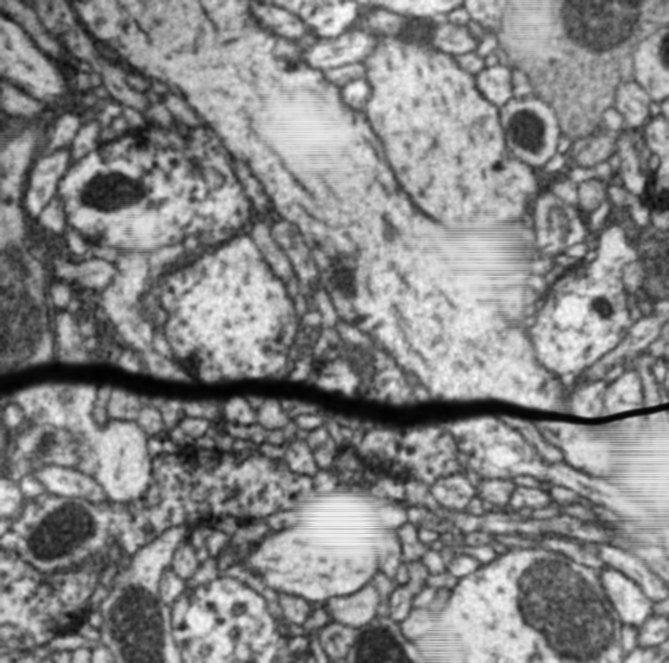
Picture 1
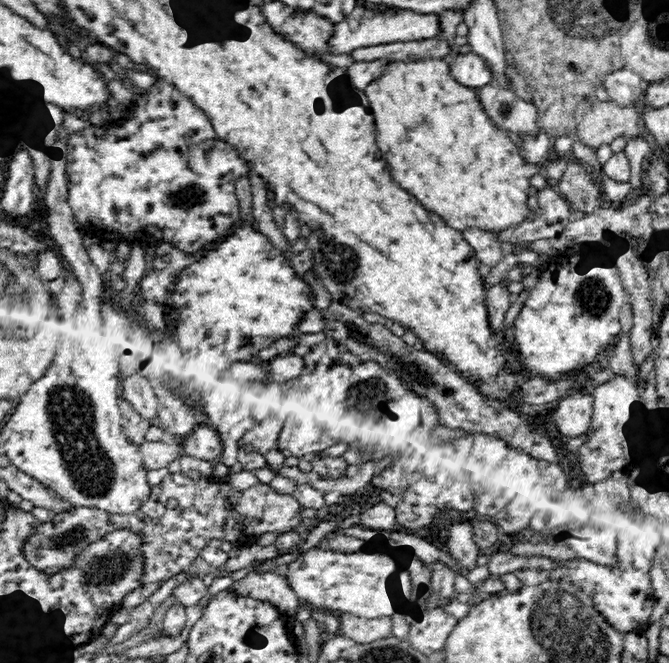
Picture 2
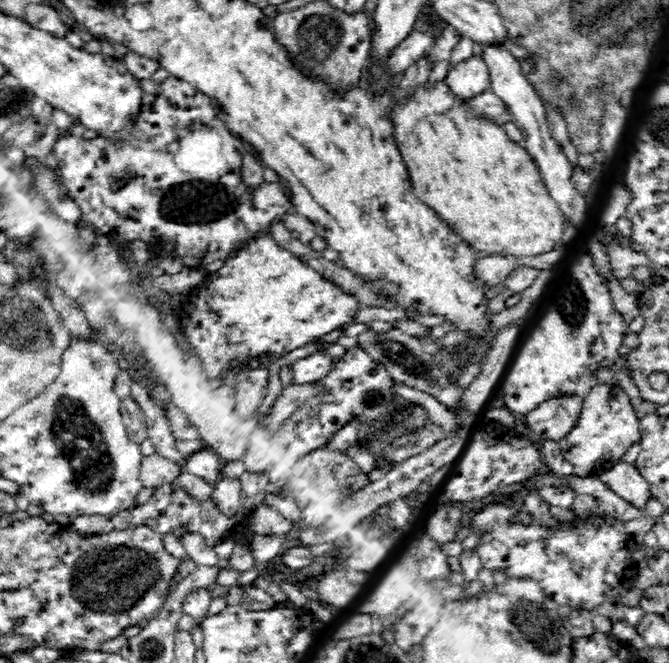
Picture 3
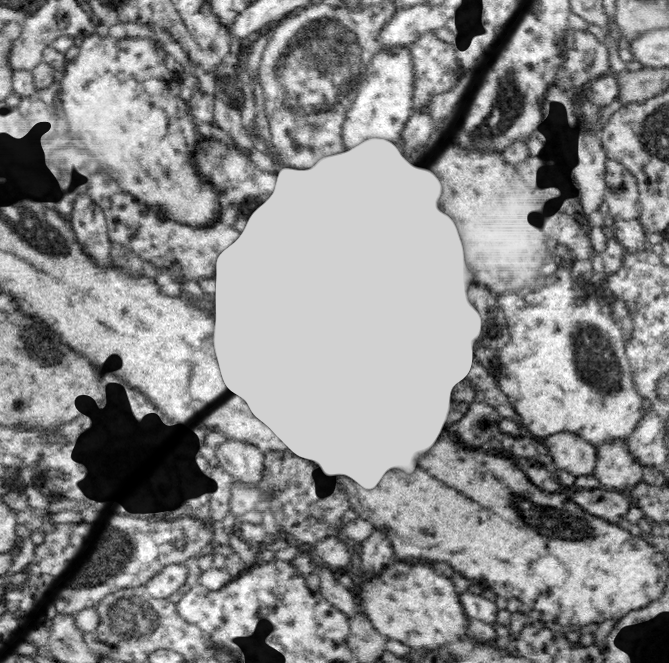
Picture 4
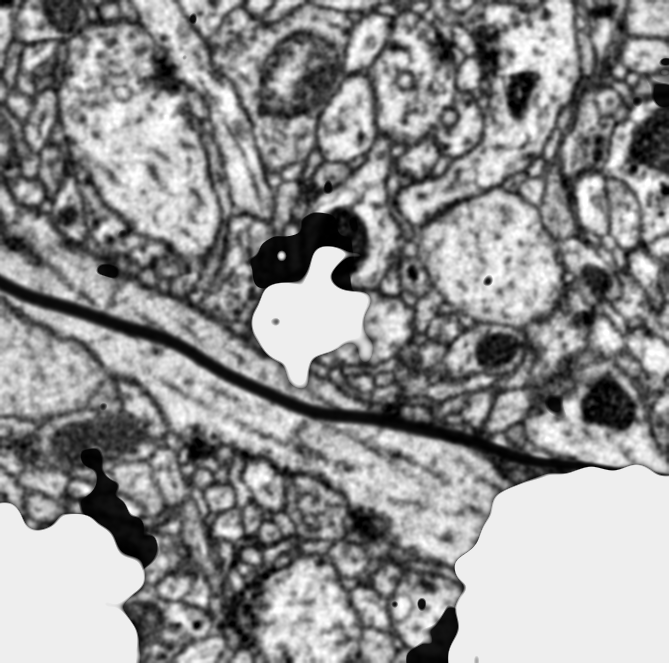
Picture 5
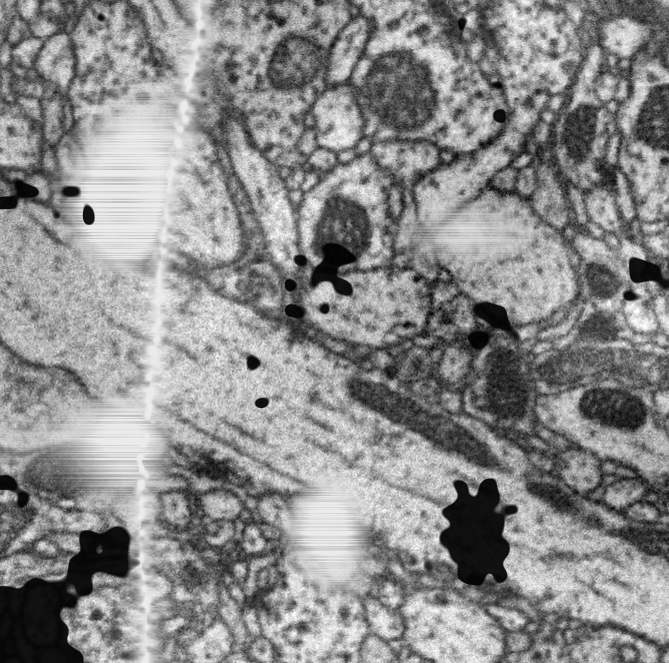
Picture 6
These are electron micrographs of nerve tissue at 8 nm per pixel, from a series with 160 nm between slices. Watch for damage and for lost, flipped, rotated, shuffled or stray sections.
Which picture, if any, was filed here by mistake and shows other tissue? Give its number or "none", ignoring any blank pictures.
none

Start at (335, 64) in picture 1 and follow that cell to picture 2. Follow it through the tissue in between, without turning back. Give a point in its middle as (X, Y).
(363, 29)

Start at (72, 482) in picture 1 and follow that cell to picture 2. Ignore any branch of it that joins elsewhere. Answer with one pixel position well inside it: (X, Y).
(43, 496)

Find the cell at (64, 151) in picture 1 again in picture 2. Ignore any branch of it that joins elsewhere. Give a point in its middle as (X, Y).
(18, 198)

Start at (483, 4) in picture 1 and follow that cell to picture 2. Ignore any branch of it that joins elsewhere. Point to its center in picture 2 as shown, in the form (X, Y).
(485, 37)

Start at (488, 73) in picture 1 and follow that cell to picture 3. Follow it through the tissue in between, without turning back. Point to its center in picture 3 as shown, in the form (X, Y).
(470, 77)

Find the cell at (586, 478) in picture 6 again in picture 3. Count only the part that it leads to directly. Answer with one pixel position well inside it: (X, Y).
(552, 420)

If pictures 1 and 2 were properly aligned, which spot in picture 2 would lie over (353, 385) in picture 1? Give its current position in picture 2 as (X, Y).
(346, 350)

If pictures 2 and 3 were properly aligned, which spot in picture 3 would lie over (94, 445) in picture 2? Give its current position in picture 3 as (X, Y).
(99, 453)

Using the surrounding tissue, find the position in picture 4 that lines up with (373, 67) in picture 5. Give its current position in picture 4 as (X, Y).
(390, 74)

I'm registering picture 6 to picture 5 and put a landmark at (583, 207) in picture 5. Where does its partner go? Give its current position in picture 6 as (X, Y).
(586, 191)

